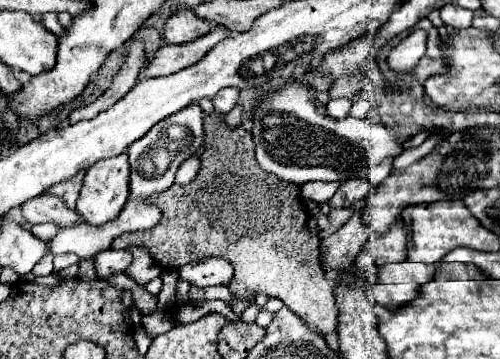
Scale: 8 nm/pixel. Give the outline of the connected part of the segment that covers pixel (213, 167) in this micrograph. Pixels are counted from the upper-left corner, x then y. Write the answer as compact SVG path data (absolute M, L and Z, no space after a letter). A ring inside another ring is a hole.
M211 111L205 113L205 151L201 159L201 169L195 179L187 185L171 185L167 191L153 195L149 201L159 207L161 219L153 229L136 231L120 235L113 241L113 249L127 249L129 245L143 245L149 249L151 257L163 269L181 269L183 265L201 259L201 257L223 257L235 267L235 277L229 285L235 295L233 311L241 313L247 309L243 303L245 295L265 293L267 297L281 299L295 315L299 315L309 327L327 335L337 331L337 307L335 307L335 285L325 277L319 257L319 237L313 235L307 227L309 213L301 205L301 187L297 183L281 181L275 175L269 175L255 161L255 145L251 133L245 127L229 127L225 115Z

